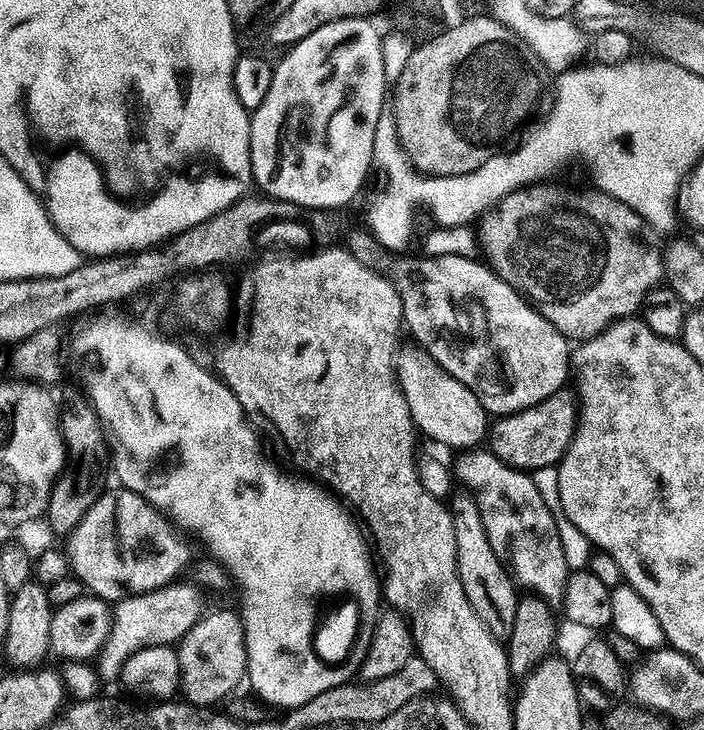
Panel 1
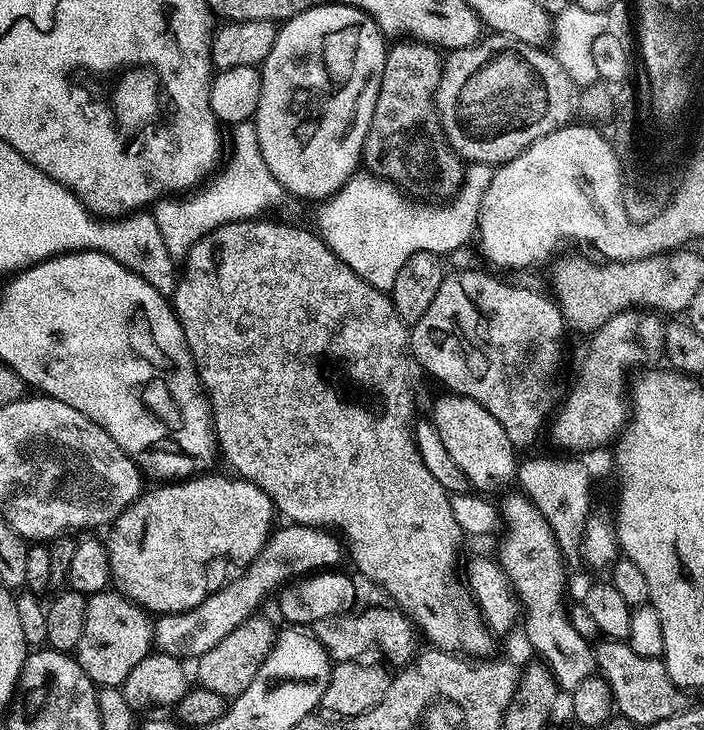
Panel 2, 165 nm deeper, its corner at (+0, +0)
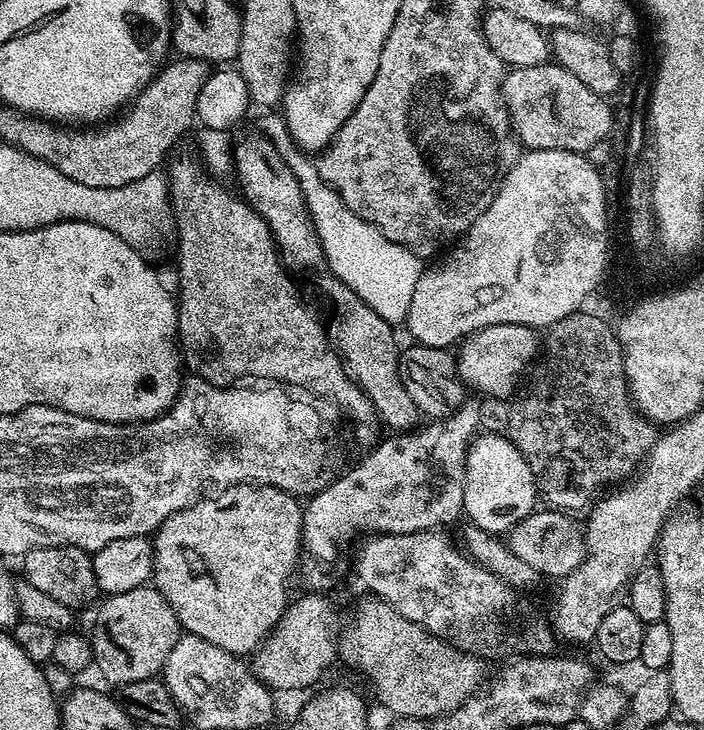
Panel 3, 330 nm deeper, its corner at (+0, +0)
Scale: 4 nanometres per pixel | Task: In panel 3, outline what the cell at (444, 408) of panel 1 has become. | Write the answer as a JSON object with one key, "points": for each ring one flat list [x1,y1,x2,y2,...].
{"points":[[477,435,468,446,466,458,466,498,464,516,487,532,511,533,516,524,537,511,536,479,522,454,507,435]]}

